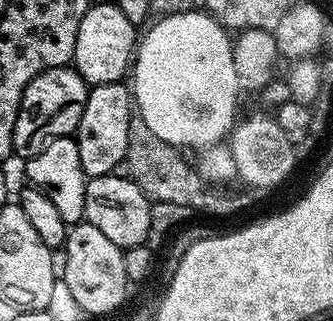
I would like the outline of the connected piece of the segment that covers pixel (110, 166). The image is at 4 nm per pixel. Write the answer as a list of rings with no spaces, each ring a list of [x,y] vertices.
[[[123,81],[92,86],[89,89],[86,108],[82,108],[82,120],[74,135],[78,144],[78,157],[89,178],[100,178],[103,174],[113,173],[117,169],[116,165],[124,162],[128,151],[129,129],[133,125],[133,91]]]

